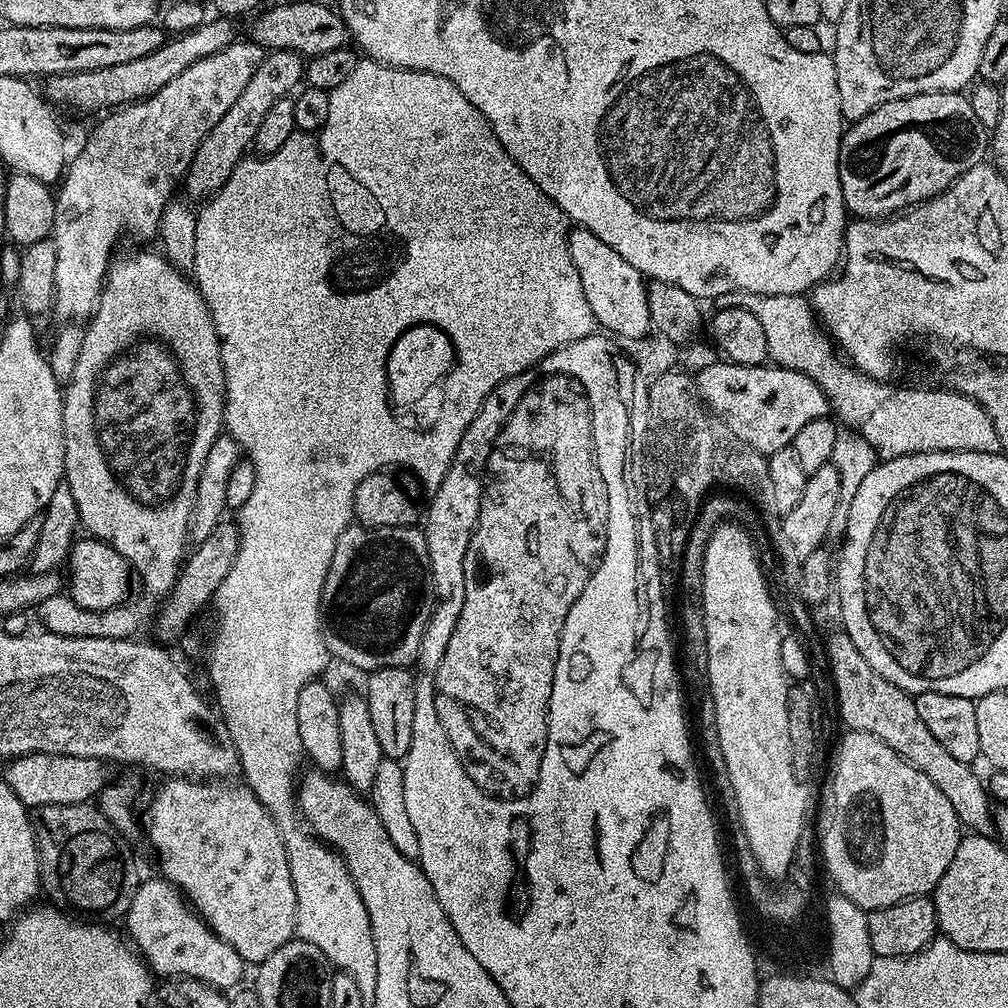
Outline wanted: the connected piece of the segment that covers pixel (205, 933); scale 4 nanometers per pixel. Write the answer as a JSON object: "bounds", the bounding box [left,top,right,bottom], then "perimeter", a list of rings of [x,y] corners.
{"bounds":[124,876,246,990],"perimeter":[[[154,876],[141,881],[124,923],[129,939],[157,977],[200,980],[213,988],[230,990],[239,985],[237,983],[246,971],[241,955],[218,938],[188,904],[183,892],[163,877]]]}

